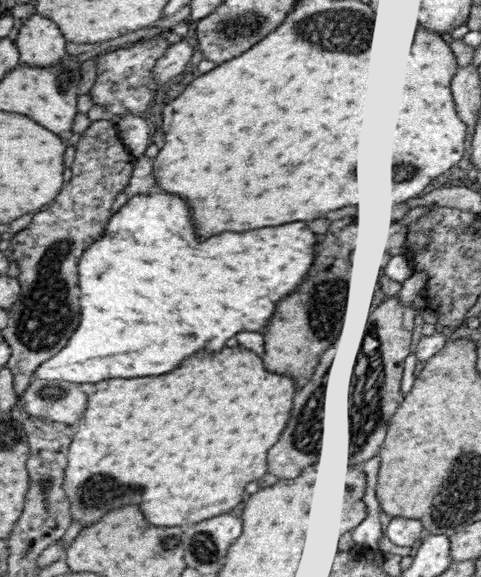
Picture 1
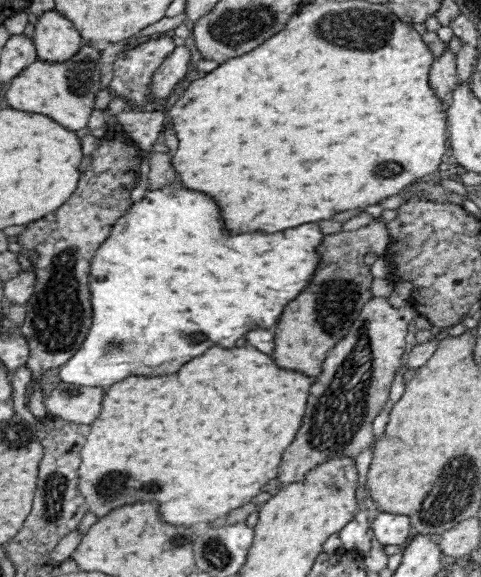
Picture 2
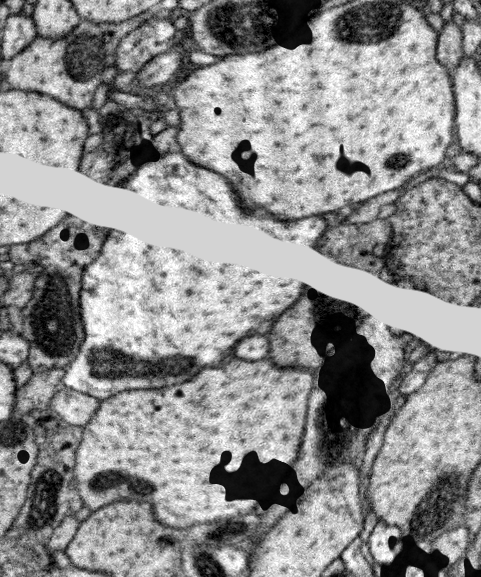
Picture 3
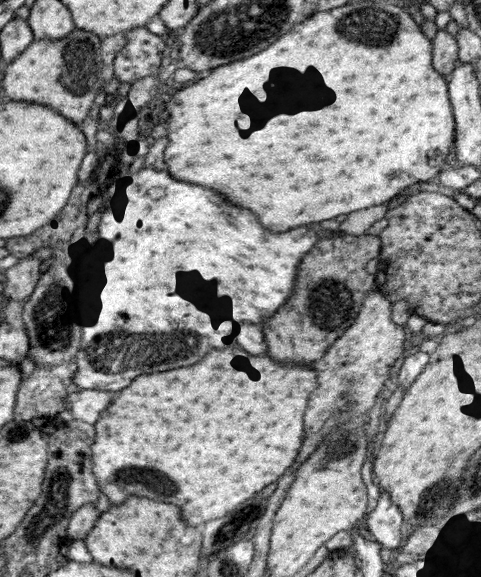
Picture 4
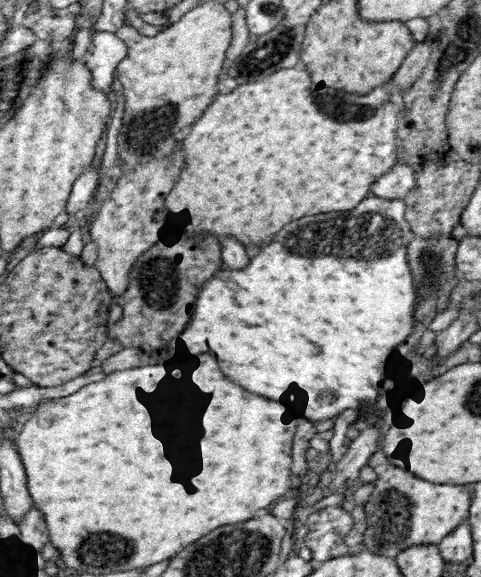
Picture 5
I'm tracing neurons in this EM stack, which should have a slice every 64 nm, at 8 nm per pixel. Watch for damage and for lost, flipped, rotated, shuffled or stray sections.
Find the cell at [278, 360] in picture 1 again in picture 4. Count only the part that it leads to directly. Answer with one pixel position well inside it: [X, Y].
[332, 283]

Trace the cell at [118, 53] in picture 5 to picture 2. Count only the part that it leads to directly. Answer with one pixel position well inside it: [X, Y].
[392, 530]

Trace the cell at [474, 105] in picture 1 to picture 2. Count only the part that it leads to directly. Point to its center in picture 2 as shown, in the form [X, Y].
[443, 76]

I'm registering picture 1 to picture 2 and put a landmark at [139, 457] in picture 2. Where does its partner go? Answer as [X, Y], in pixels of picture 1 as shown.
[127, 456]

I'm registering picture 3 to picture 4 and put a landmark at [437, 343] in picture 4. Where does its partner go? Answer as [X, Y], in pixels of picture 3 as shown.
[430, 369]

